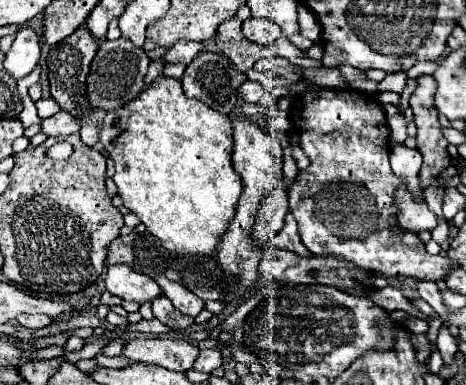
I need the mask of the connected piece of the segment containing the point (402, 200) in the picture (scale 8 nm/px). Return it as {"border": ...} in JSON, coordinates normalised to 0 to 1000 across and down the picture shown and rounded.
{"border":[[[867,478],[850,499],[850,530],[858,540],[854,587],[863,597],[906,603],[906,597],[931,597],[936,592],[936,556],[918,545],[914,525],[906,525],[906,530],[888,525]]]}

